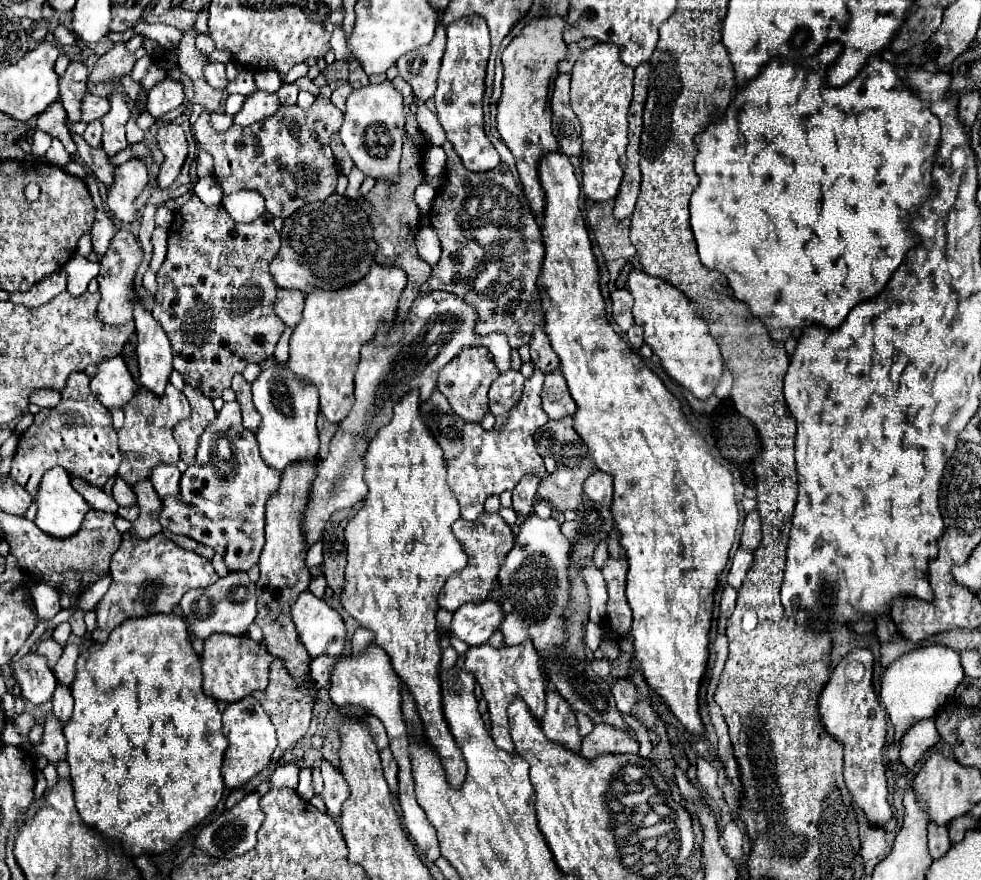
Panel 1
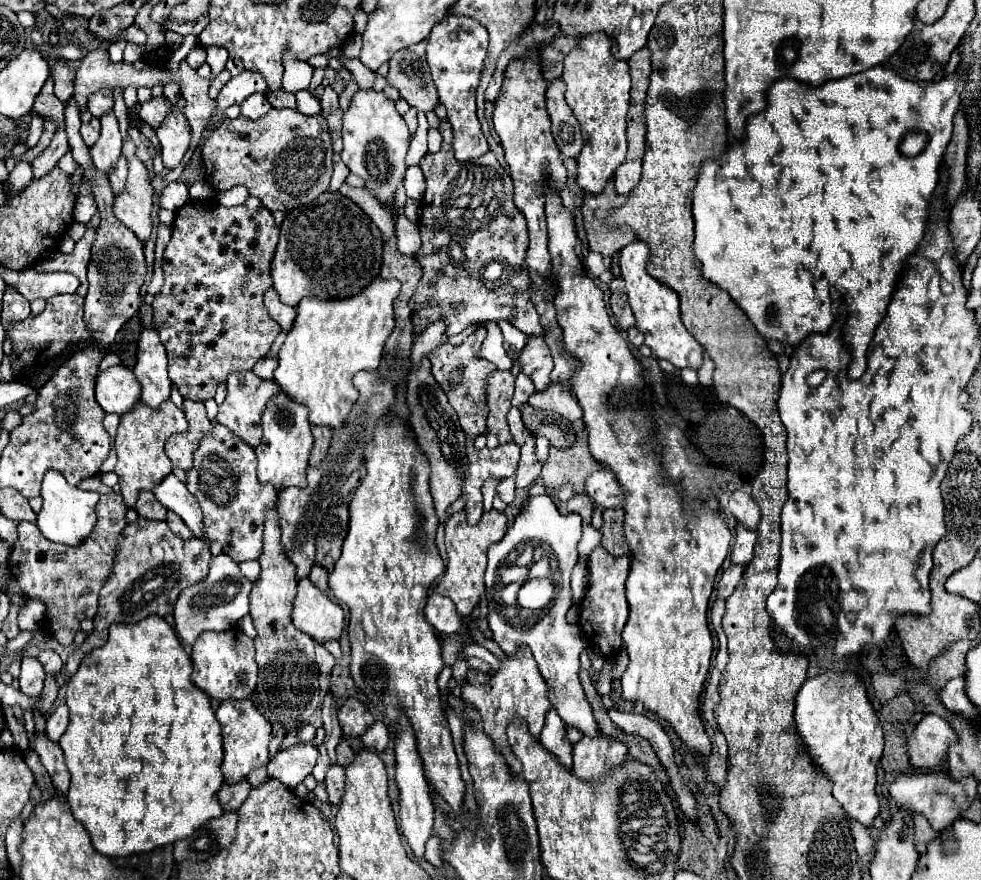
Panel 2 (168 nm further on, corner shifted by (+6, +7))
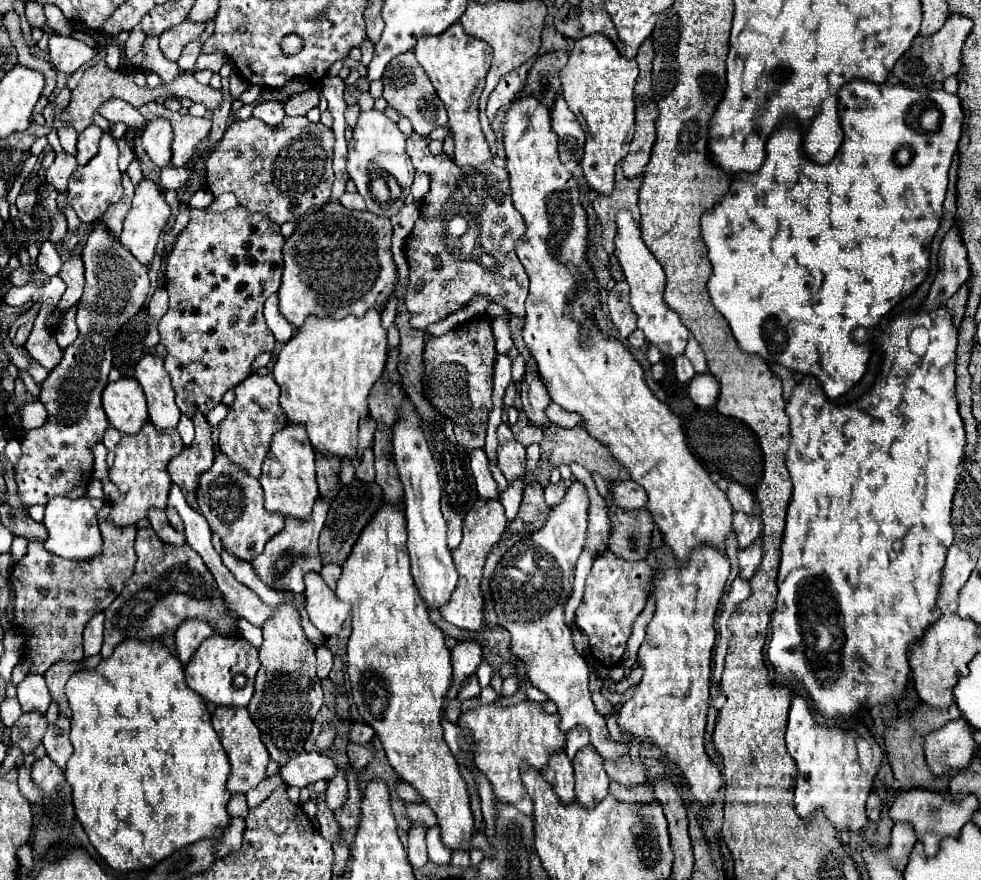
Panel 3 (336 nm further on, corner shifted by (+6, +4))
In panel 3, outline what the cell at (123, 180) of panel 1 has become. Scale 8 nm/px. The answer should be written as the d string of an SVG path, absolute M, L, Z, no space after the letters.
M142 180L140 186L136 188L136 194L134 194L134 200L132 200L132 208L124 220L124 230L120 234L120 244L124 248L128 248L132 252L132 256L144 264L144 266L150 266L152 264L152 258L154 258L154 252L156 252L156 244L166 228L166 222L170 218L170 206L166 204L164 200L164 194L162 190L158 190L154 186L152 180Z

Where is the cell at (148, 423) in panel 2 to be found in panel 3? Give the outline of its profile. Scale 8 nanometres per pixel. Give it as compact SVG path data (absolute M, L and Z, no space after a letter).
M150 422L144 424L144 428L136 436L124 436L120 444L116 446L116 460L110 466L110 480L118 486L120 498L112 504L112 512L108 514L108 522L114 526L126 528L136 526L138 520L148 516L148 508L166 508L168 504L168 492L172 486L172 480L168 476L168 462L182 452L184 444L180 440L180 434L176 430L156 430Z

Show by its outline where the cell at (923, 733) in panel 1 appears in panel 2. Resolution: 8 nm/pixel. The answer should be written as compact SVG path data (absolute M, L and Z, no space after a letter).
M924 715L906 739L910 765L918 769L934 769L952 741L956 741L956 733L946 719Z

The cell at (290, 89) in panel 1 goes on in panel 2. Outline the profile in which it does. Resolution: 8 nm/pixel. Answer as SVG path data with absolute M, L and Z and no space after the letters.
M268 91L266 93L266 97L268 97L268 101L270 101L270 105L272 107L290 107L290 109L294 109L296 107L296 99L294 99L294 93L288 93L288 91Z

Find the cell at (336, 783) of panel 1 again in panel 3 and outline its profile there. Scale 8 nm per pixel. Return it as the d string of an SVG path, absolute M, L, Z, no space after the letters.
M338 770L336 776L328 782L324 802L330 812L336 812L346 804L346 800L348 800L348 788L346 788L346 780L344 780L344 770Z

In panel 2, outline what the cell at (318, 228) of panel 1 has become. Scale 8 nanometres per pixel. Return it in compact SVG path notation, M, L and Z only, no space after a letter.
M326 191L316 201L286 213L270 273L280 299L296 307L308 295L330 299L360 293L380 273L380 261L380 229L348 197Z

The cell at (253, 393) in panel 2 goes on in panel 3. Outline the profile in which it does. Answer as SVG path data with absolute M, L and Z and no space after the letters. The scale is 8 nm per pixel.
M250 374L244 382L240 382L234 388L234 392L236 392L236 400L228 408L228 416L218 424L218 444L232 464L248 472L250 476L258 478L262 474L262 462L268 454L274 432L286 426L286 416L278 404L280 388L274 382L272 374L266 376Z

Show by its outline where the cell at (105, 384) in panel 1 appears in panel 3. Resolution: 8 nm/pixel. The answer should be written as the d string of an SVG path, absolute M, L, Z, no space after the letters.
M132 378L110 382L102 392L102 404L110 426L122 434L136 434L148 422L144 392Z

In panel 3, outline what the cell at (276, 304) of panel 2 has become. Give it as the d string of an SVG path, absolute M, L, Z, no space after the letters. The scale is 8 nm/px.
M276 294L268 296L268 300L264 302L264 318L266 318L270 332L274 334L274 338L278 342L288 342L294 336L294 332L296 332L294 326L290 326L288 320L278 310L278 296Z

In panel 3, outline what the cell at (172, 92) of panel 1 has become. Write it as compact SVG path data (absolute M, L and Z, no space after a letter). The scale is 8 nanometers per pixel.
M152 120L148 122L148 128L144 128L142 134L142 146L148 154L148 158L160 166L166 168L170 164L172 158L172 126L168 124L168 120Z

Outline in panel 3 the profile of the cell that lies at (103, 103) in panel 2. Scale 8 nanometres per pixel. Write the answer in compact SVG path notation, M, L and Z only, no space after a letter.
M116 98L116 100L108 100L108 104L104 104L100 108L100 114L104 118L108 118L112 124L118 124L118 122L124 122L128 128L144 128L148 124L148 120L136 110L132 108L128 102Z

